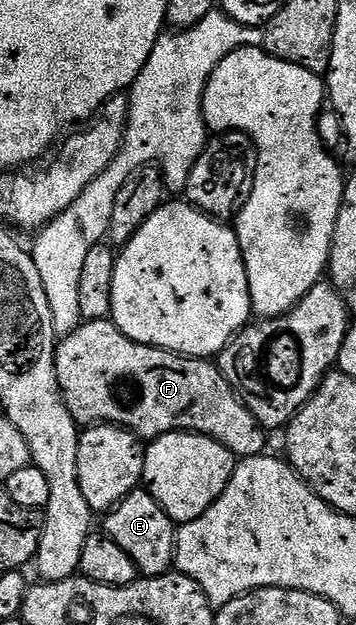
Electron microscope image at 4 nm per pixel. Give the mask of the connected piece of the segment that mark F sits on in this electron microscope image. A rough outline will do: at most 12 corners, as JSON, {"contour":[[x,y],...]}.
{"contour":[[83,321],[57,343],[79,427],[216,439],[267,431],[213,361]]}

